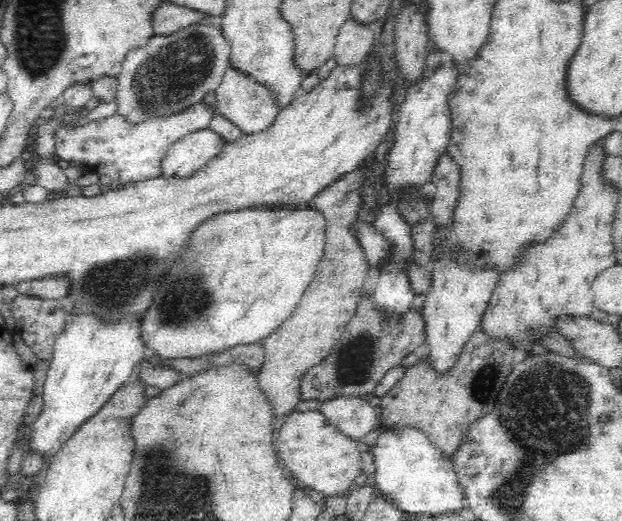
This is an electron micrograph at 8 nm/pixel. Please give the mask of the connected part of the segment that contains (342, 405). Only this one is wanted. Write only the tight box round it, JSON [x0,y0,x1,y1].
[320,395,380,441]

